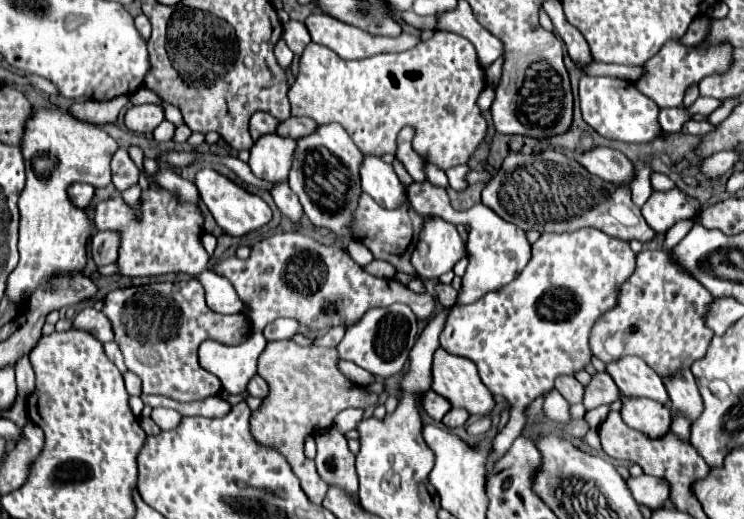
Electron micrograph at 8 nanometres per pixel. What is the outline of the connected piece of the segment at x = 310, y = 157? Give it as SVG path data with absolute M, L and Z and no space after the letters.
M337 124L319 126L313 136L297 140L297 160L293 160L293 170L289 174L289 188L299 196L299 202L317 228L327 228L335 238L355 240L353 232L353 212L357 210L361 196L359 168L365 154L353 144L349 134Z

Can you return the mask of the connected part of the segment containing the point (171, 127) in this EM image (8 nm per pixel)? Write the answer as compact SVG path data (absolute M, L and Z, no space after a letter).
M165 120L165 122L161 122L161 126L157 126L157 130L153 132L153 138L161 142L161 140L171 140L173 134L175 134L175 124Z

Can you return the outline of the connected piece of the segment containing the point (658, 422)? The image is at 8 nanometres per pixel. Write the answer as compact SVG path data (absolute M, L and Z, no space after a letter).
M625 398L621 416L633 430L643 432L649 438L663 438L671 428L671 410L647 398Z

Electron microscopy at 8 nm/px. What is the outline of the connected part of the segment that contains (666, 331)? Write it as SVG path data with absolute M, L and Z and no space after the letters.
M643 250L637 254L637 268L621 286L621 298L609 314L603 314L591 330L589 346L593 356L611 364L623 356L645 360L661 378L673 378L679 370L691 368L693 362L707 354L713 330L705 324L705 312L713 296L689 274L677 270L665 250Z

